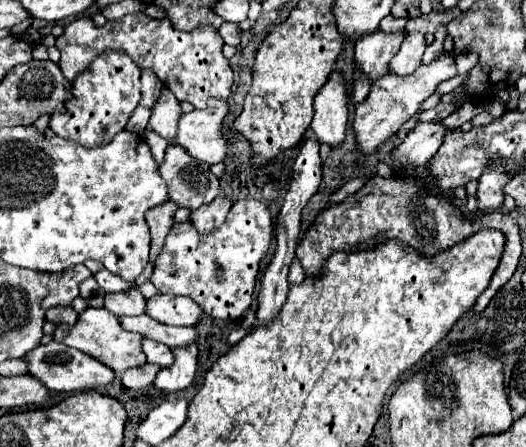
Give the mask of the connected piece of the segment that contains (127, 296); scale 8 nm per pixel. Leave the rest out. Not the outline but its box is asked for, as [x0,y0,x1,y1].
[105,288,147,318]

